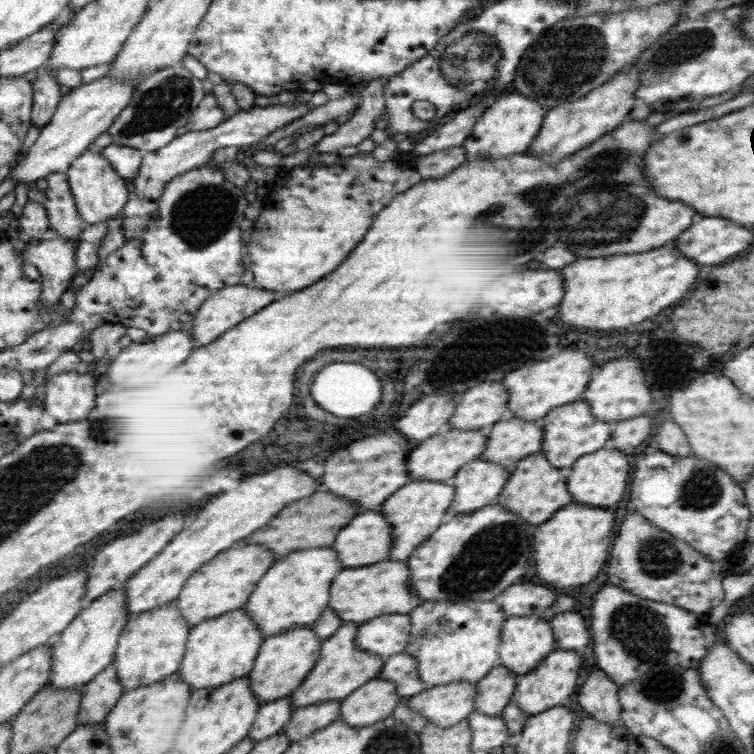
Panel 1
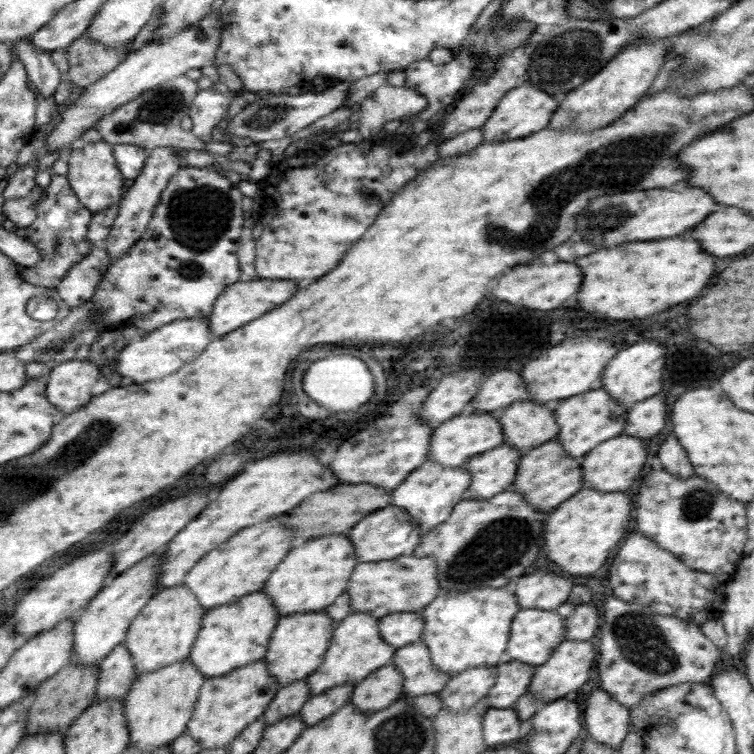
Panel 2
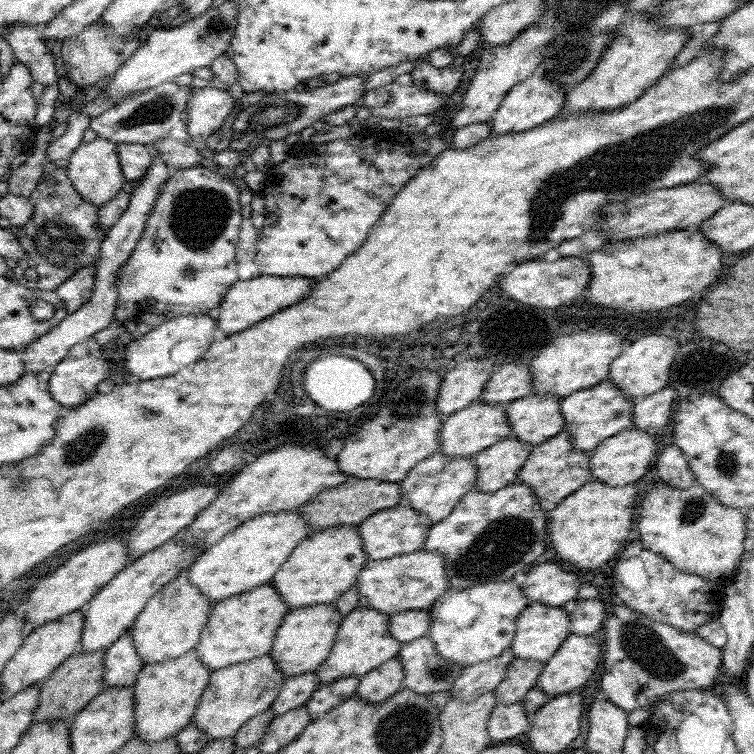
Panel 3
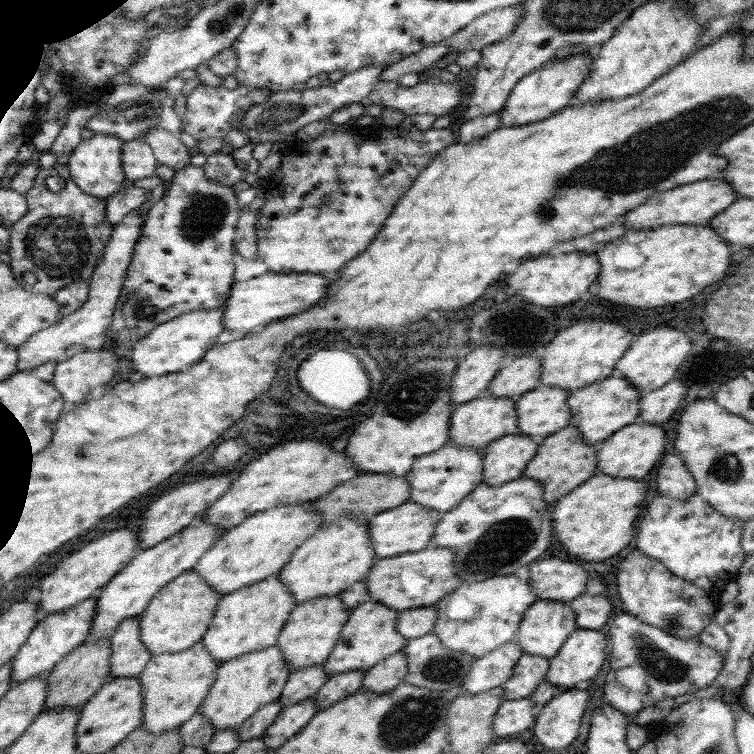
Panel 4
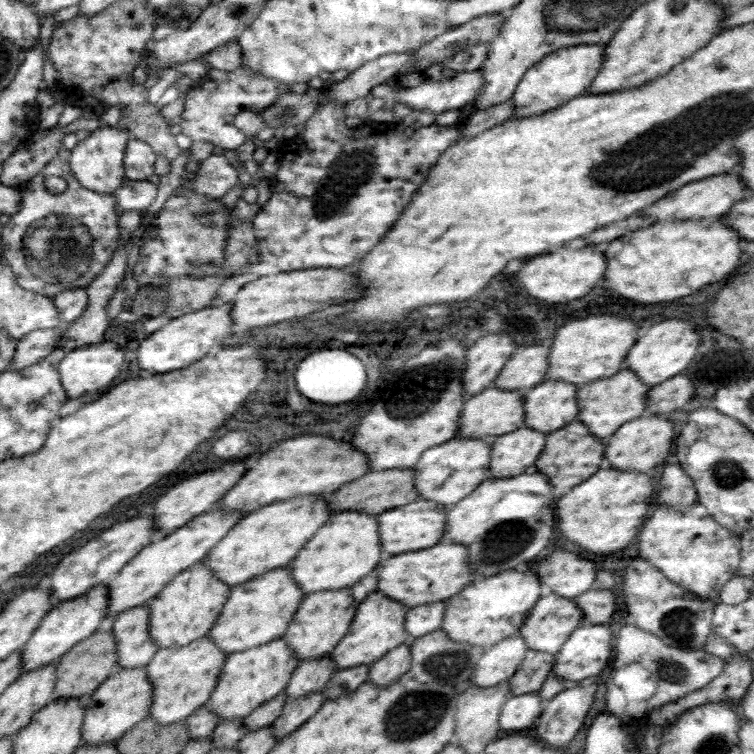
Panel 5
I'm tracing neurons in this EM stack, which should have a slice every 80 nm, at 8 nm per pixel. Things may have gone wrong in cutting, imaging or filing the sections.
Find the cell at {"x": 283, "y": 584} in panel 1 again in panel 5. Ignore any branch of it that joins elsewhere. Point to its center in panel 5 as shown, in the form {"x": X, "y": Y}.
{"x": 347, "y": 548}

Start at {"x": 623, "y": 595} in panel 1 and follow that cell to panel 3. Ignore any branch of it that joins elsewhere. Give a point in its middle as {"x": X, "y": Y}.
{"x": 643, "y": 660}

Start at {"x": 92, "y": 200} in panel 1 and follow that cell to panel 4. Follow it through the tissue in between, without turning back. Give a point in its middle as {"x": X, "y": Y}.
{"x": 95, "y": 165}

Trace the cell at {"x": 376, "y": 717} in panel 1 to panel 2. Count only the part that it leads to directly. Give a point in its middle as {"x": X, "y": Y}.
{"x": 377, "y": 691}

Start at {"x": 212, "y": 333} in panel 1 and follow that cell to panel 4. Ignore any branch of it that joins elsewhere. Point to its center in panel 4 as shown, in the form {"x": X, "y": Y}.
{"x": 272, "y": 296}

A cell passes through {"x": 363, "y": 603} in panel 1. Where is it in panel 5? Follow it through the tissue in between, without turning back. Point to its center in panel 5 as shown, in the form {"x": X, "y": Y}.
{"x": 434, "y": 575}

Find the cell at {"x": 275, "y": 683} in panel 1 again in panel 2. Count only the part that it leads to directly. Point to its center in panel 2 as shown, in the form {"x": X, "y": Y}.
{"x": 298, "y": 645}

